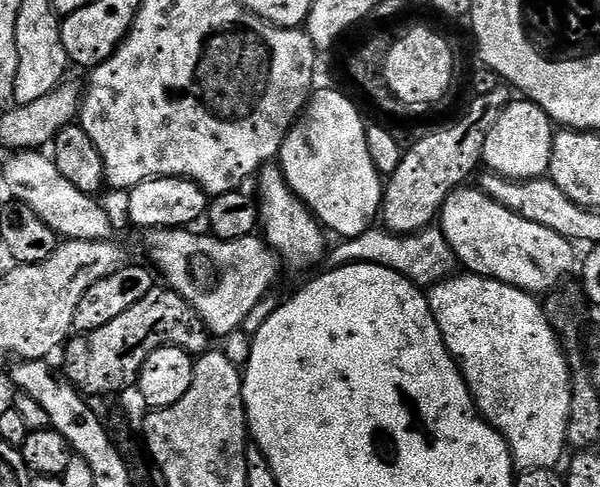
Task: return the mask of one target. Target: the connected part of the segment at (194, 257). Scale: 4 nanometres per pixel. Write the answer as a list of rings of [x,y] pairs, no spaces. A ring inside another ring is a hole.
[[[158,228],[156,230],[150,231],[149,236],[145,240],[145,248],[149,251],[149,256],[153,259],[152,267],[165,275],[164,283],[168,287],[172,288],[173,291],[177,292],[184,298],[187,303],[193,307],[195,314],[199,314],[199,318],[203,318],[205,323],[205,329],[209,331],[210,337],[217,338],[217,336],[229,336],[234,331],[235,333],[240,329],[243,318],[247,318],[247,314],[251,314],[252,308],[259,302],[259,298],[263,298],[268,294],[269,291],[274,287],[273,284],[277,280],[277,264],[279,265],[279,257],[268,244],[265,243],[264,239],[260,235],[254,234],[251,236],[244,236],[243,238],[235,238],[234,240],[218,240],[216,236],[212,234],[204,234],[205,236],[200,236],[199,233],[193,232],[197,230],[186,230],[183,228]]]

